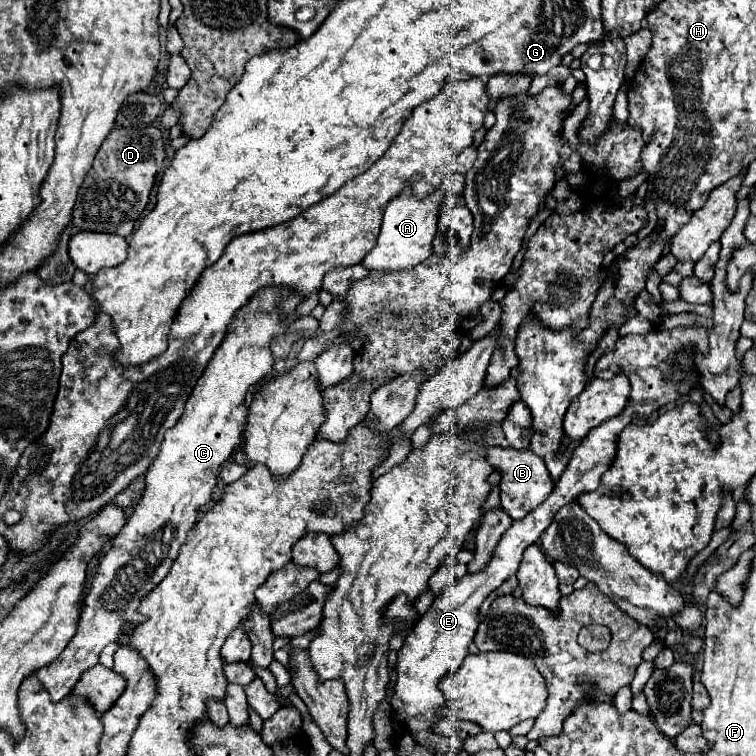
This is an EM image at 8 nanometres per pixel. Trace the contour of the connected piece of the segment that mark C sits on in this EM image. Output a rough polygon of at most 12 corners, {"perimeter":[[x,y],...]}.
{"perimeter":[[280,289],[238,311],[142,499],[76,635],[36,677],[60,701],[168,575],[242,441],[286,335]]}

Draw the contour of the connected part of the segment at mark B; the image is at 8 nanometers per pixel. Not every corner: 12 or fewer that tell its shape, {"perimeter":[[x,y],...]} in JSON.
{"perimeter":[[488,447],[500,503],[522,519],[554,489],[530,449]]}

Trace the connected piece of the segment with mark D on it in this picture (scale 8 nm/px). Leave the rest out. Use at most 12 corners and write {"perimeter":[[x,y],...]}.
{"perimeter":[[156,125],[110,131],[74,227],[128,237],[164,167]]}

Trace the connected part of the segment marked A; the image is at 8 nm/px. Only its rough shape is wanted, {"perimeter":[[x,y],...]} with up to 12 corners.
{"perimeter":[[414,181],[384,209],[368,269],[398,271],[432,251],[442,189],[424,199]]}

